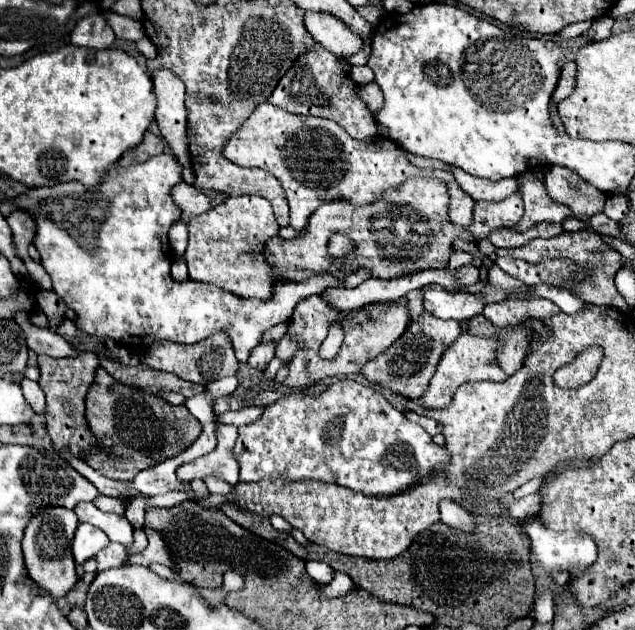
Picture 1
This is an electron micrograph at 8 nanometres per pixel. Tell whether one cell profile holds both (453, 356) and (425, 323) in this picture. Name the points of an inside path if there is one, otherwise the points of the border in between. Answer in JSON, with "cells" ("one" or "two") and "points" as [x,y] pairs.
{"cells":"two","points":[[419,399],[427,391],[443,352],[461,335],[464,325]]}

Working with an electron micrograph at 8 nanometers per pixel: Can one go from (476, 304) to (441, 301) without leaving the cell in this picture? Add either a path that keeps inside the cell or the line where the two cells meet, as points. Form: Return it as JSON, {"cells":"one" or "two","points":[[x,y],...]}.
{"cells":"one","points":[[467,311]]}

